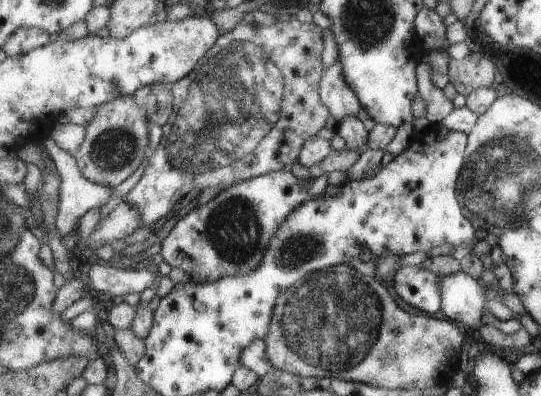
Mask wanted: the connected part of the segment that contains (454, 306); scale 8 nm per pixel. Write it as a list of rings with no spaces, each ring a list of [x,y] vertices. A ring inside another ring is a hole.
[[[463,270],[442,278],[441,314],[450,320],[456,320],[457,323],[464,323],[471,332],[474,331],[476,324],[488,310],[488,299],[481,289],[482,284]]]

